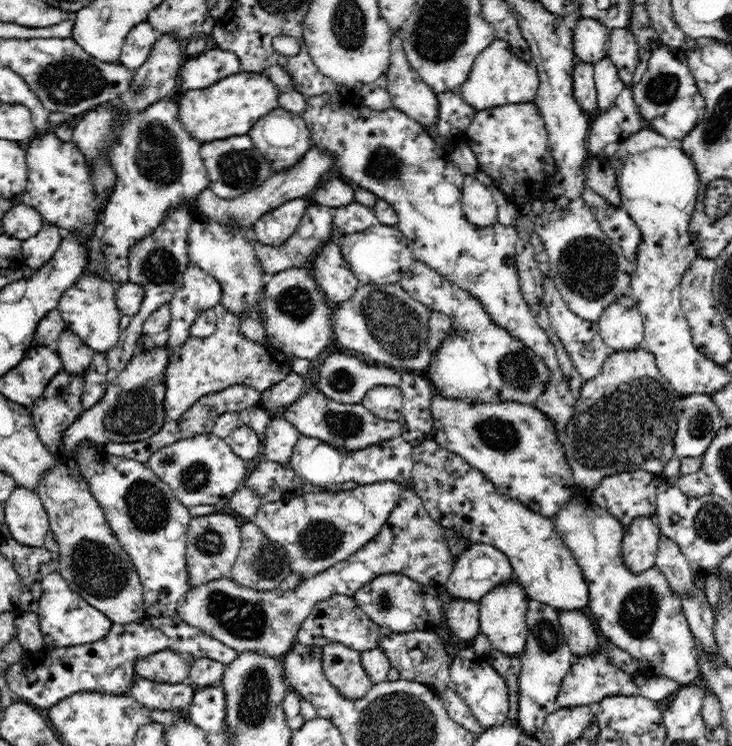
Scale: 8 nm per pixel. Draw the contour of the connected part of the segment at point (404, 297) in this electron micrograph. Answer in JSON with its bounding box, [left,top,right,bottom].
[332,284,432,373]

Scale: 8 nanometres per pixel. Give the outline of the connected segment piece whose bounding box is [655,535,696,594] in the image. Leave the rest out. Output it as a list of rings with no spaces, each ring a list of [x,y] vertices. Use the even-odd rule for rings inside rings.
[[[664,535],[660,536],[655,565],[664,573],[673,591],[677,594],[692,594],[696,573],[680,547]]]

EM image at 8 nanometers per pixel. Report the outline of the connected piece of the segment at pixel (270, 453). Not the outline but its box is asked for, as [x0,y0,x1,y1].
[261,418,301,464]

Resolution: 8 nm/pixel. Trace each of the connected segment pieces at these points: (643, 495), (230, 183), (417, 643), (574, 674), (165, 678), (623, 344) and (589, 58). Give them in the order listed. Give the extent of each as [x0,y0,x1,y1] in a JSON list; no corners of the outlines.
[[591,470,657,530],[199,134,273,200],[378,631,452,694],[556,643,640,708],[134,649,191,684],[598,295,644,351],[573,18,611,64]]

